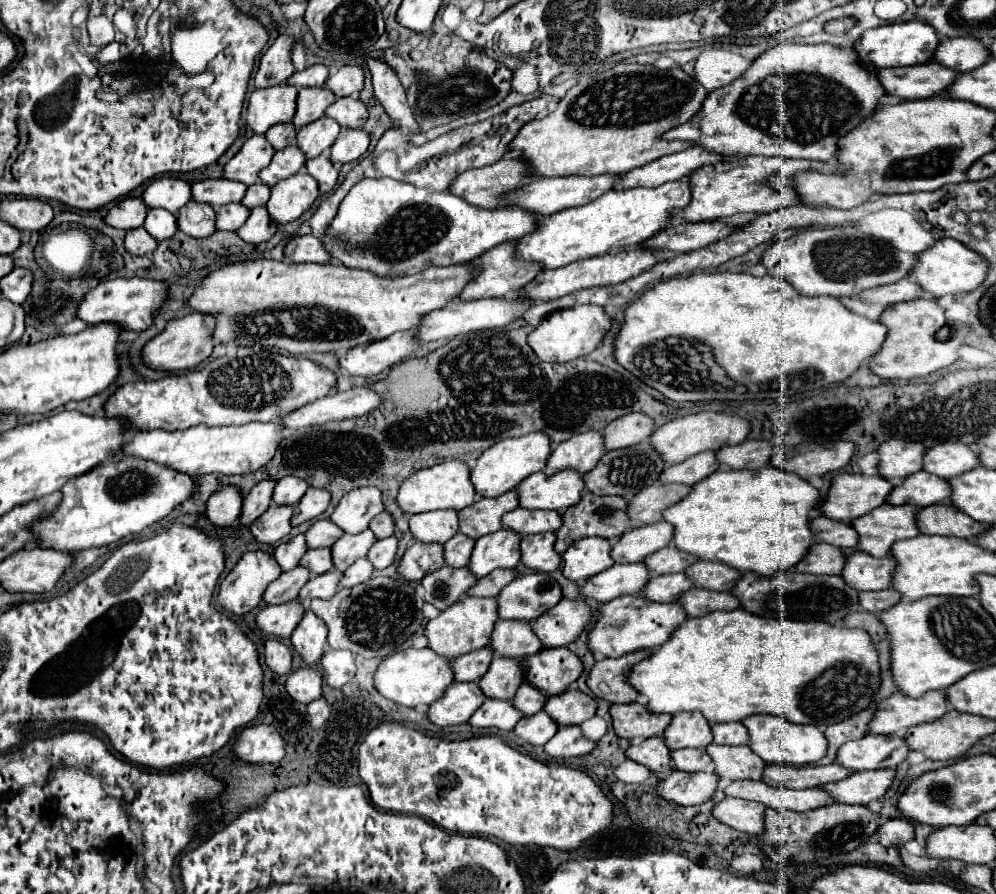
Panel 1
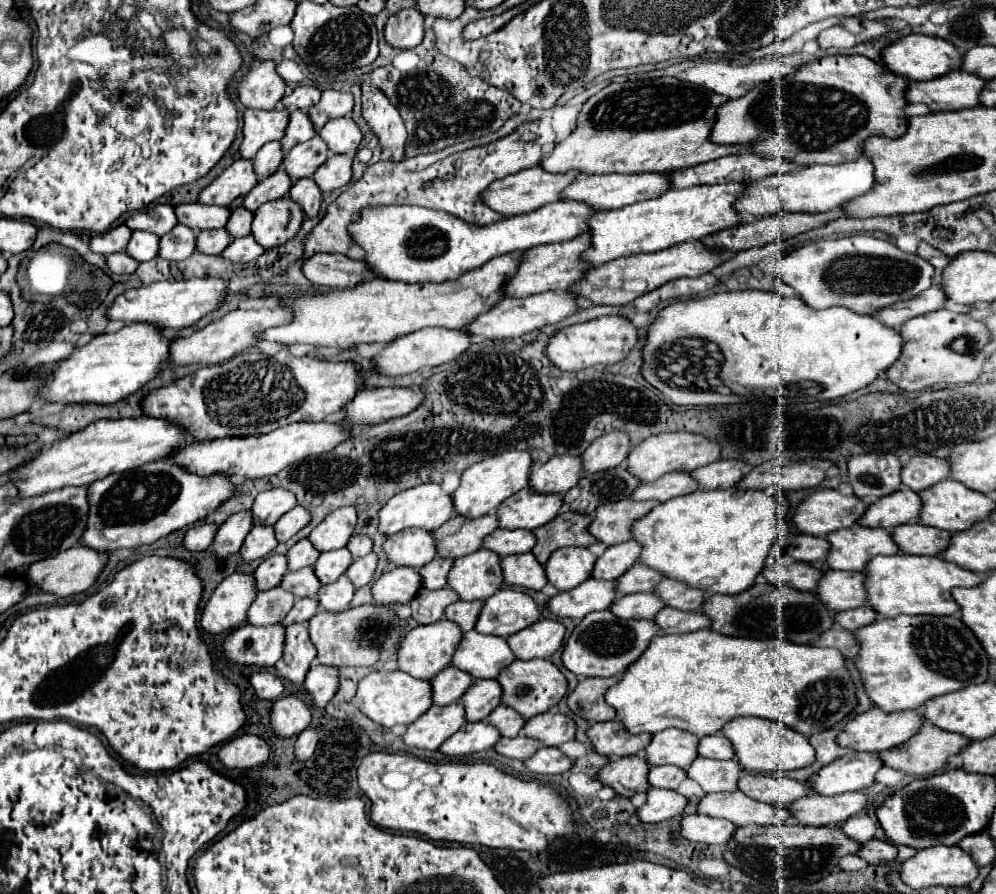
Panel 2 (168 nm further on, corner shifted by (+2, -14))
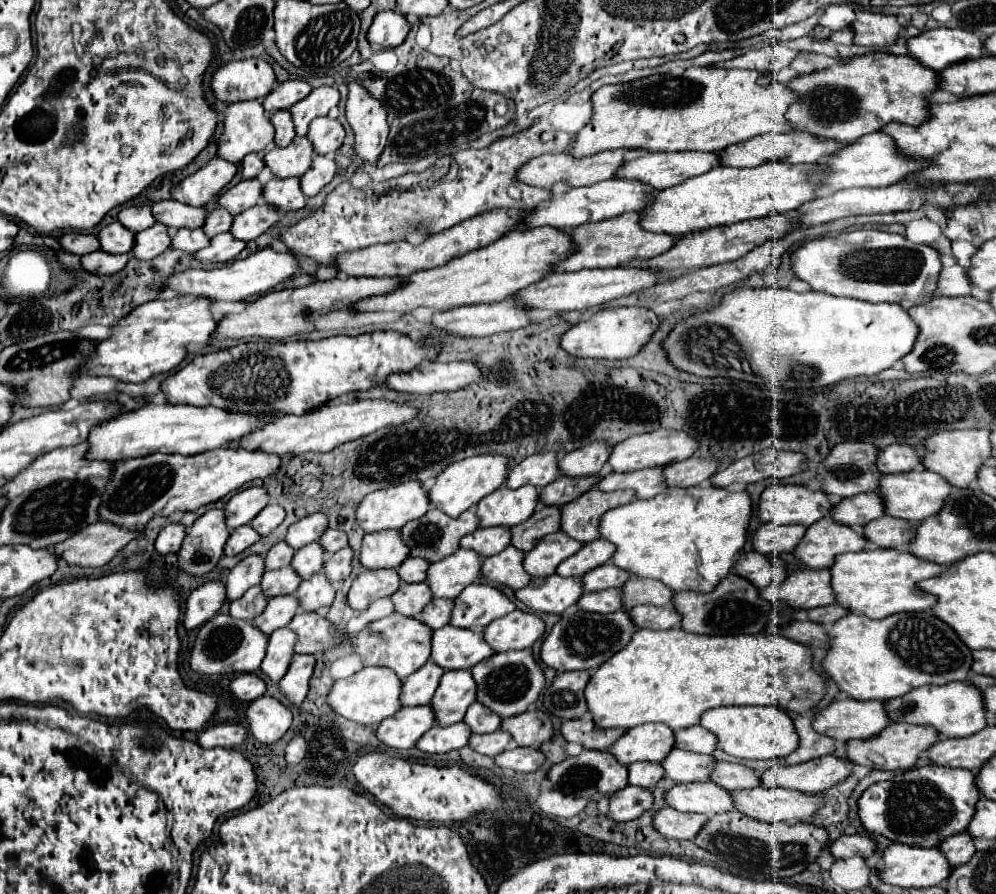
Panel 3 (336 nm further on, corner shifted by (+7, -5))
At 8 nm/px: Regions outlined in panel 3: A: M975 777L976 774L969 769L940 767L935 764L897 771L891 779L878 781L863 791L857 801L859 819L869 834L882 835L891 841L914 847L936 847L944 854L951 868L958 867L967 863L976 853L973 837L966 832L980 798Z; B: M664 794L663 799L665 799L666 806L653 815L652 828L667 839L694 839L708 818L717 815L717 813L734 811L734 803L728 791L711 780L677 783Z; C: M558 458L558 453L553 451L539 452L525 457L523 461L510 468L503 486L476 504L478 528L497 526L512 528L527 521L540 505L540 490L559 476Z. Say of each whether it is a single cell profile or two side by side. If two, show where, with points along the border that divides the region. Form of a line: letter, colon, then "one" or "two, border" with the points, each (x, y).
A: two, border (965, 832), (957, 832), (947, 836), (935, 846)
B: two, border (666, 806), (688, 812), (700, 812), (707, 818)
C: two, border (504, 484), (510, 488), (516, 488), (530, 483), (539, 490)

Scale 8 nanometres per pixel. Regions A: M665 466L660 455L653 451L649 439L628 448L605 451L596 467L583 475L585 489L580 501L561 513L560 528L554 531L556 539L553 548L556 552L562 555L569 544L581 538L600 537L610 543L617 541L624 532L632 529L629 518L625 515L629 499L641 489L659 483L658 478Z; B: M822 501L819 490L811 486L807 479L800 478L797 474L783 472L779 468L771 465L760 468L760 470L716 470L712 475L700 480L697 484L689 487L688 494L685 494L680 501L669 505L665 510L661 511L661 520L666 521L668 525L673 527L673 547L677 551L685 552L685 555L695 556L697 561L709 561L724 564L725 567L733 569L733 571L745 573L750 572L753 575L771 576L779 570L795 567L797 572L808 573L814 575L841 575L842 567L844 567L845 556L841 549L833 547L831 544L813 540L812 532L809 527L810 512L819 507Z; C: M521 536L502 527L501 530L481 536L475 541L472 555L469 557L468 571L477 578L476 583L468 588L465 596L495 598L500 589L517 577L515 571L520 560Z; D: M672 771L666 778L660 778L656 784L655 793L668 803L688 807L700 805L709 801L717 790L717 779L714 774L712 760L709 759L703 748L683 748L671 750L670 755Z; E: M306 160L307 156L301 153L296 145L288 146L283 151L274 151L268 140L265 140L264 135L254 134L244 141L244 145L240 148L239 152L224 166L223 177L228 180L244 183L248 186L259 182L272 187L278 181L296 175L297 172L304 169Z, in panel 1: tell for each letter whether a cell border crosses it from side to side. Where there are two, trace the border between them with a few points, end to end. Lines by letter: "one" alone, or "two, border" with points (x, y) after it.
A: two, border (585, 489), (597, 495), (619, 495), (627, 501)
B: two, border (815, 541), (808, 547), (803, 558), (795, 564), (795, 567)
C: two, border (514, 569), (497, 568), (477, 579)
D: two, border (673, 769), (691, 772), (711, 770)
E: two, border (275, 151), (269, 162), (257, 174), (259, 181)

